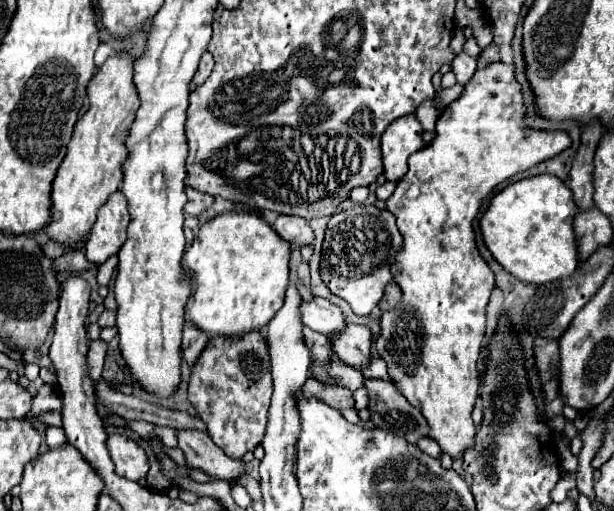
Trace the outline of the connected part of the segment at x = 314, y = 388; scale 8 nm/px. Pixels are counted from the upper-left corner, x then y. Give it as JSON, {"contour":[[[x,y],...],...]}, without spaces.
{"contour":[[[308,374],[308,380],[304,384],[304,396],[310,398],[320,398],[322,402],[326,402],[328,406],[336,408],[336,410],[356,410],[354,406],[354,398],[352,398],[352,390],[336,384],[336,382],[320,382],[318,378],[312,378],[312,374]]]}

